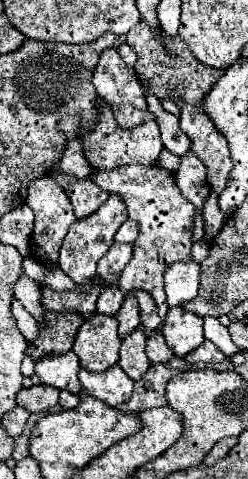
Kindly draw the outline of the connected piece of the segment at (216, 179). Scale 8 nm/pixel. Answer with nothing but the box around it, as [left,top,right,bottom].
[172,100,232,192]

